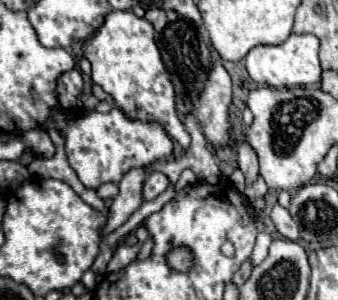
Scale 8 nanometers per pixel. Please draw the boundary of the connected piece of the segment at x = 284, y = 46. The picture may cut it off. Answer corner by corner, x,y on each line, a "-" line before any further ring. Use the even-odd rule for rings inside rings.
292,33
280,45
258,45
246,55
246,69
256,83
270,87
290,87
290,85
312,85
320,81
320,59
318,59
320,41
314,35
296,35

